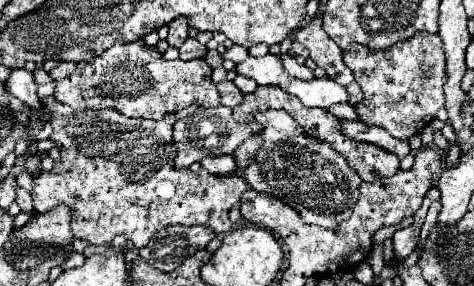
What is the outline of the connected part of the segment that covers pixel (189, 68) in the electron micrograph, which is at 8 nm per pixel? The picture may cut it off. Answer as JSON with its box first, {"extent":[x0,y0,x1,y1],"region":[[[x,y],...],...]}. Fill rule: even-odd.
{"extent":[54,41,220,119],"region":[[[140,41],[134,43],[114,43],[100,57],[78,63],[74,73],[62,81],[54,81],[56,101],[70,105],[74,109],[104,109],[112,107],[126,117],[142,119],[162,119],[166,113],[176,113],[180,109],[198,103],[200,107],[218,107],[220,95],[210,79],[212,67],[204,59],[194,61],[164,61],[156,47],[146,47]]]}

